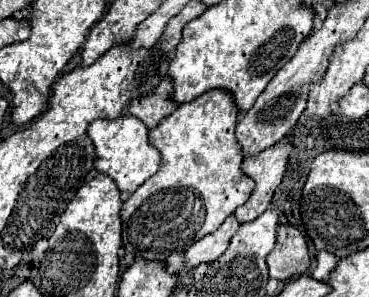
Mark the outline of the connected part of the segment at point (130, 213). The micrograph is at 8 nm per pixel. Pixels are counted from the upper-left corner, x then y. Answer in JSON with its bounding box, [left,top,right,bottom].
[121,90,255,262]

